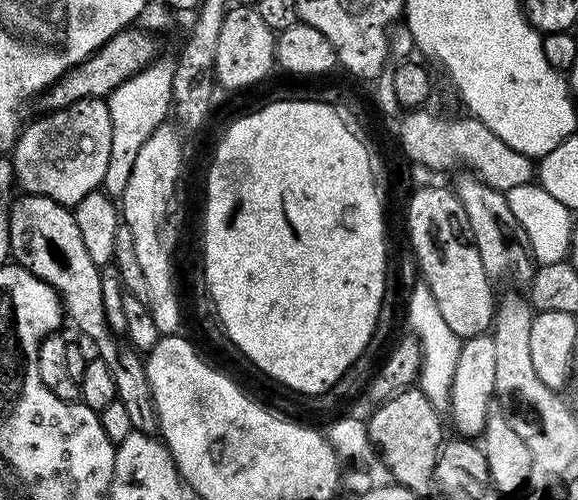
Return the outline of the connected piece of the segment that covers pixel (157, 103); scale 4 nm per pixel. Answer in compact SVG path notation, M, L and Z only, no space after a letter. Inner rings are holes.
M157 58L149 67L143 67L137 75L122 81L106 97L112 122L112 140L110 141L110 165L106 165L106 177L102 184L105 195L123 196L126 181L130 181L130 169L134 169L134 160L138 158L138 149L169 118L172 106L172 86L174 85L175 62L171 58Z

